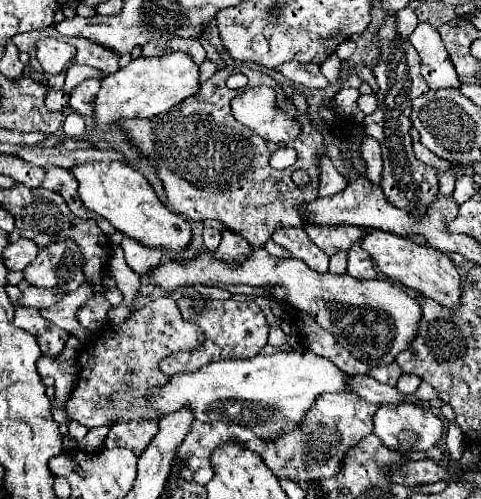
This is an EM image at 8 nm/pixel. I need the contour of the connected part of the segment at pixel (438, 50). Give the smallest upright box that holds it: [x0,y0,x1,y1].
[410,22,460,90]

